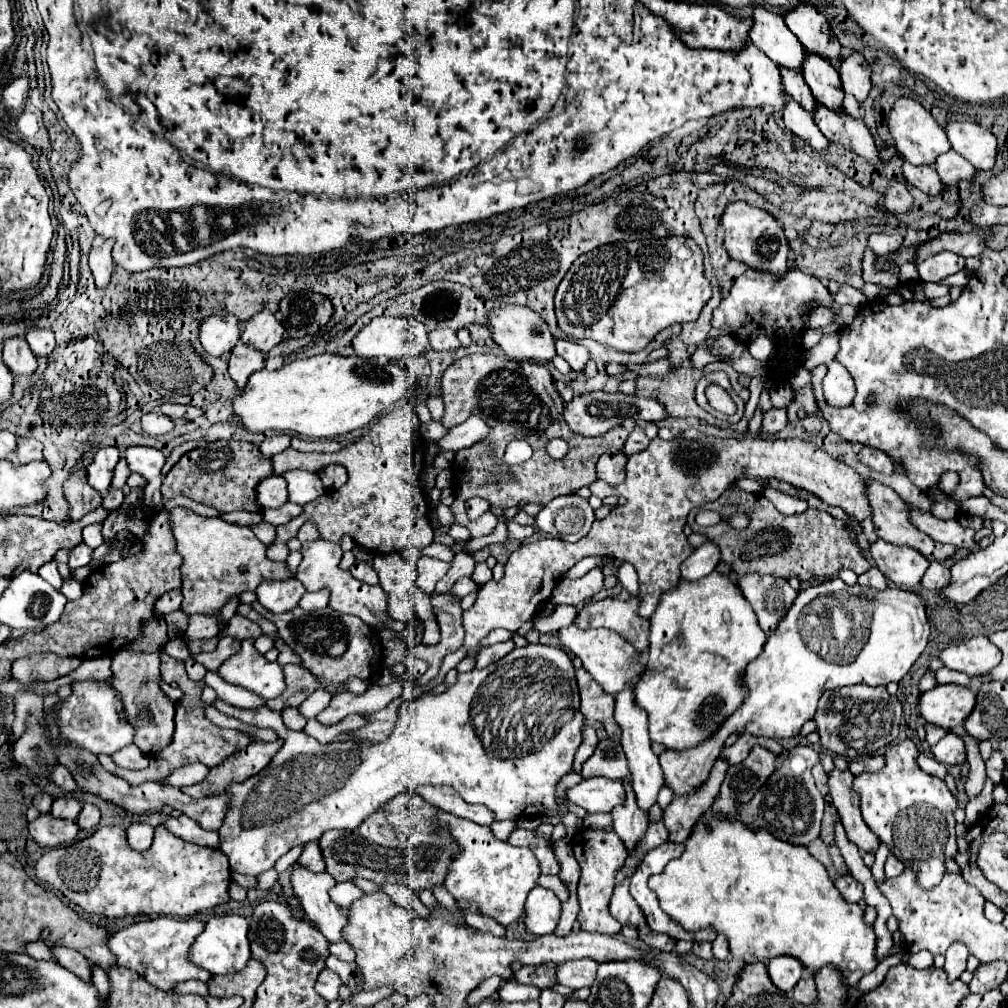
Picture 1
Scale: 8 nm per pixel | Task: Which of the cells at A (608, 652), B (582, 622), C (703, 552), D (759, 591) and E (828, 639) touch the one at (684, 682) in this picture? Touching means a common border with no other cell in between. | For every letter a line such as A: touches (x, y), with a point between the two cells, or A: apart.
A: touches (642, 677)
B: touches (648, 633)
C: touches (698, 579)
D: touches (751, 607)
E: touches (734, 711)

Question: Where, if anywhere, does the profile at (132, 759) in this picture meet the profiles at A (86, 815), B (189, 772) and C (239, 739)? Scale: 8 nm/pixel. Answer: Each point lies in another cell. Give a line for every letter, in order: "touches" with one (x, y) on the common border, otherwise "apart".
A: apart
B: apart
C: touches (128, 769)

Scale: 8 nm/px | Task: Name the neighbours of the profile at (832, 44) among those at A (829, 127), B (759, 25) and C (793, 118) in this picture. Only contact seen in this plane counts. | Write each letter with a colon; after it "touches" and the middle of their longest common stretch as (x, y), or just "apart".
A: apart
B: touches (793, 33)
C: apart

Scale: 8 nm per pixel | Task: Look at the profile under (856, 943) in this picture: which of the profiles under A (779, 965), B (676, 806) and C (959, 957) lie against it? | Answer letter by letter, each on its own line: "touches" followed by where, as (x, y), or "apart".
A: touches (788, 956)
B: touches (693, 829)
C: apart

